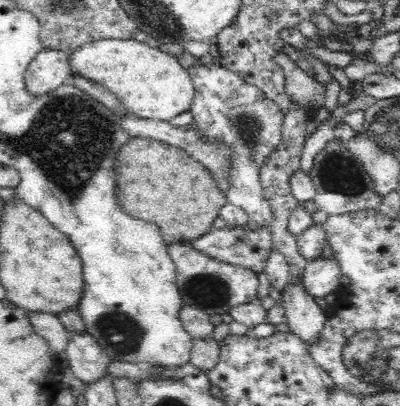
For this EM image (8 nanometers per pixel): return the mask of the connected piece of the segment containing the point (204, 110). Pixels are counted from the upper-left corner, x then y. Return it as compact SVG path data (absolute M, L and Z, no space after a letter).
M197 61L188 71L195 88L189 110L192 113L192 125L204 140L226 143L232 149L227 202L243 208L249 219L258 224L258 228L268 228L271 226L273 212L269 200L265 199L259 174L262 163L281 141L284 118L281 108L256 85L250 85L221 64L206 66Z

